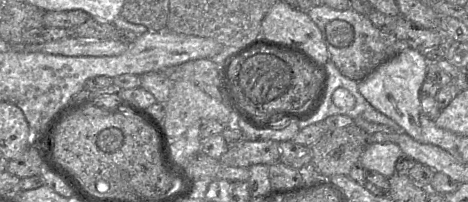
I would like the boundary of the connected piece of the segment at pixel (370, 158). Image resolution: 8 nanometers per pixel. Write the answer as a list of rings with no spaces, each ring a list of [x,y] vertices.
[[[372,143],[360,160],[364,170],[376,171],[390,178],[395,174],[396,161],[402,154],[400,147],[395,143]]]

